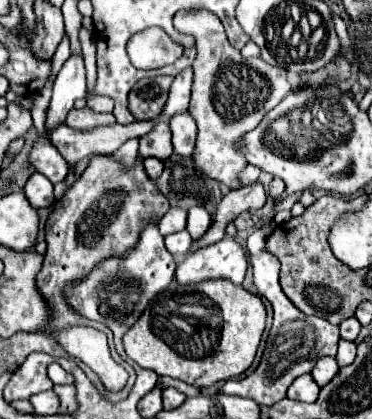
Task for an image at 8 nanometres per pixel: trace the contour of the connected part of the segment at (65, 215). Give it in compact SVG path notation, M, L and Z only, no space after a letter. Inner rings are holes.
M92 154L92 160L88 164L88 168L80 174L80 178L70 186L70 190L64 194L64 198L60 202L54 204L54 210L50 214L50 218L46 220L46 242L48 242L48 250L44 256L44 266L38 274L38 288L42 292L42 296L48 300L52 314L54 314L54 326L56 328L64 328L64 326L74 326L74 324L92 324L96 328L100 328L107 333L108 344L111 355L114 358L114 352L117 353L113 341L112 331L103 323L94 322L84 318L82 314L78 314L64 296L64 288L72 286L80 280L84 280L100 262L126 254L134 244L138 244L138 234L142 232L142 226L150 224L150 222L158 222L166 212L170 210L170 202L166 202L166 196L156 188L156 184L144 174L144 166L142 166L142 158L136 160L136 164L126 166L122 162L118 162L114 158L114 154Z

